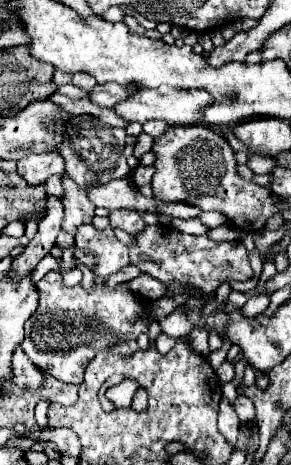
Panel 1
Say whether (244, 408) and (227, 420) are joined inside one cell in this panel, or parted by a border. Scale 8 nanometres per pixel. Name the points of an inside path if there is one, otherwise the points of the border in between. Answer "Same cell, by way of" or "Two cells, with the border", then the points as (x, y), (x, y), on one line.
Two cells, with the border (233, 406), (234, 410), (236, 411), (236, 414), (238, 415), (239, 421), (243, 425)

